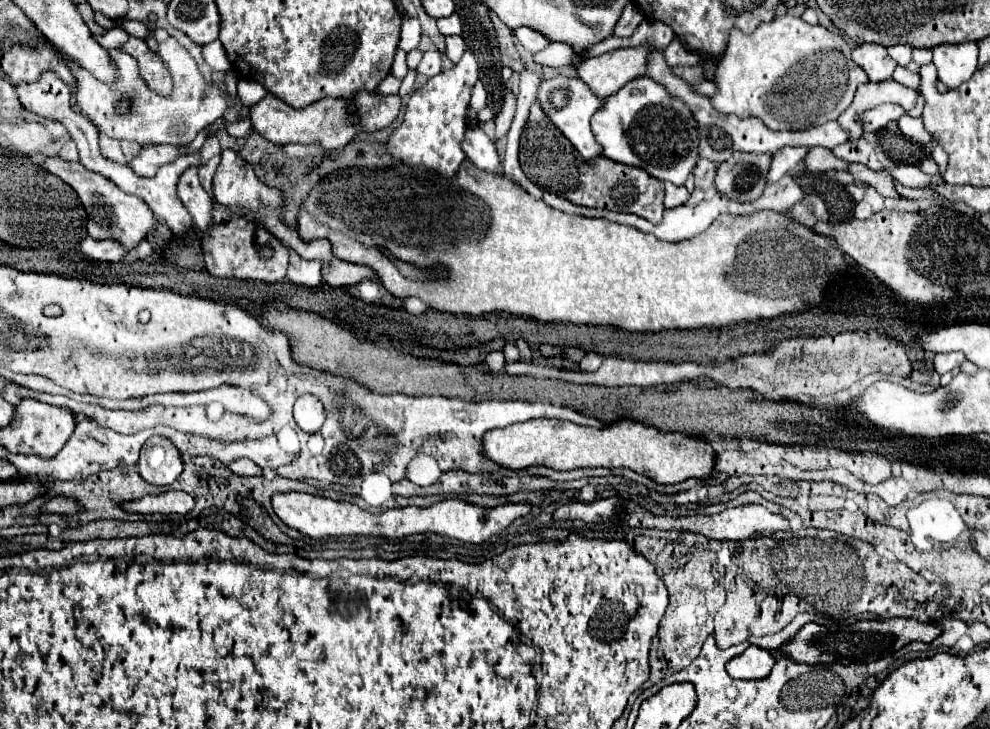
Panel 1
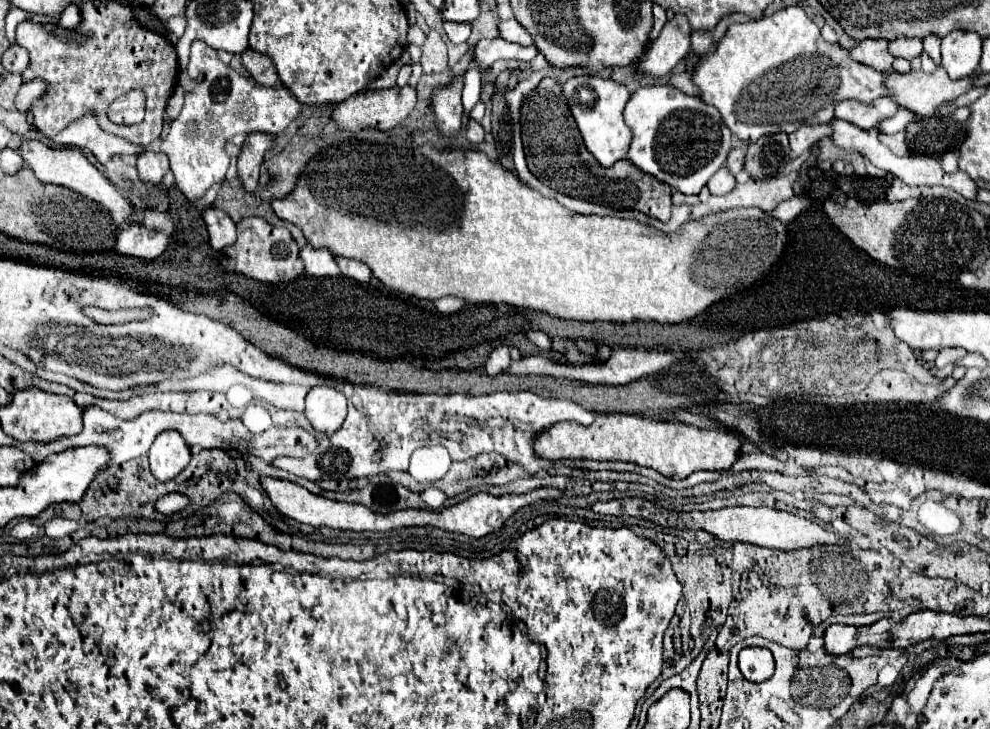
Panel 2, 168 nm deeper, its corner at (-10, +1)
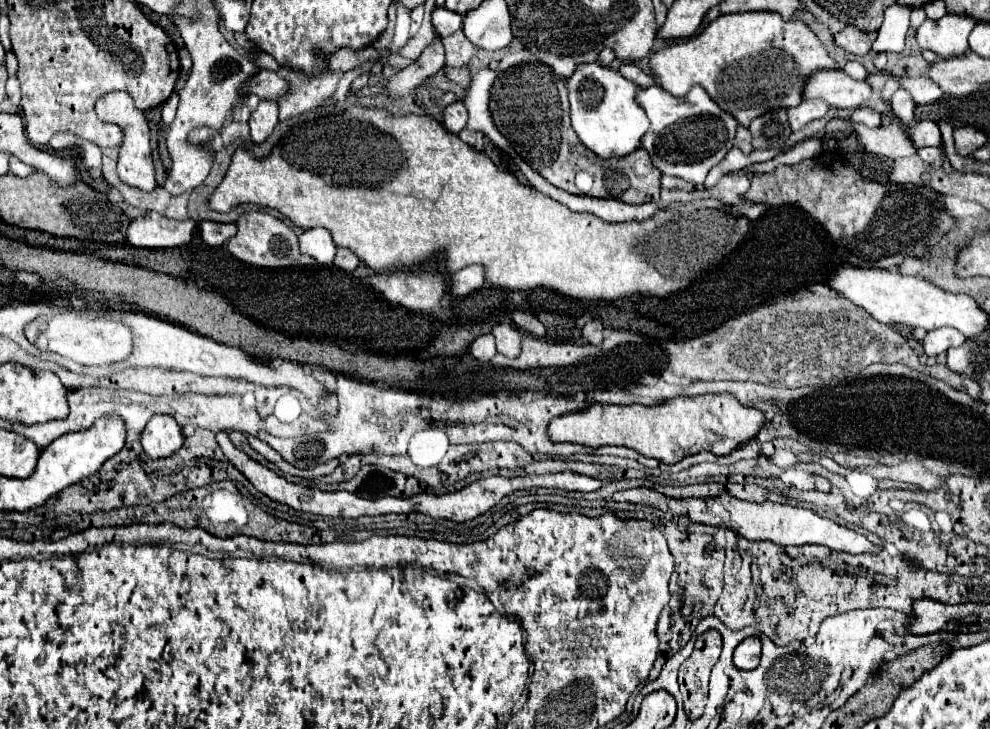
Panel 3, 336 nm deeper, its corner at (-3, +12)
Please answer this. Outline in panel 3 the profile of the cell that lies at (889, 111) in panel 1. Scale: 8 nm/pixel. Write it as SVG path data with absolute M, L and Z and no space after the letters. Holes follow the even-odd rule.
M844 70L814 72L804 88L806 98L820 98L840 110L856 110L872 92L870 84L852 80Z

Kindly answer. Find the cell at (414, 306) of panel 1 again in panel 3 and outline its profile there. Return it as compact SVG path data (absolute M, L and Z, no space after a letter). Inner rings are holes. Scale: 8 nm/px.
M468 266L450 276L448 292L452 296L466 296L484 284L484 272L480 266Z

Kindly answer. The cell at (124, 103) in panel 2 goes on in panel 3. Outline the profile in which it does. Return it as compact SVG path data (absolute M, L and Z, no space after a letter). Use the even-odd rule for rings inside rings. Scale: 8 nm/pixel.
M108 92L96 100L96 114L104 122L112 122L124 128L124 140L120 146L118 156L118 176L124 184L140 188L140 190L154 190L154 162L152 162L152 148L150 148L150 126L142 110L134 106L132 96L128 92Z

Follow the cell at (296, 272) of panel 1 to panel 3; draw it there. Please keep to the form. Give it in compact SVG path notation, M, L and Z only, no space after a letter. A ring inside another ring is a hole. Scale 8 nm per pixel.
M314 228L304 230L304 234L300 236L300 252L314 258L318 264L332 264L336 246L326 228Z

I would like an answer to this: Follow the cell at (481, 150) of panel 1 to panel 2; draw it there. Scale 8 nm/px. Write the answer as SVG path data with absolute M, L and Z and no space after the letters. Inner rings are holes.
M469 119L469 121L467 121L467 125L465 125L465 137L469 139L469 143L471 143L471 145L479 145L479 143L483 143L485 133L483 133L481 123L477 123L477 121Z

